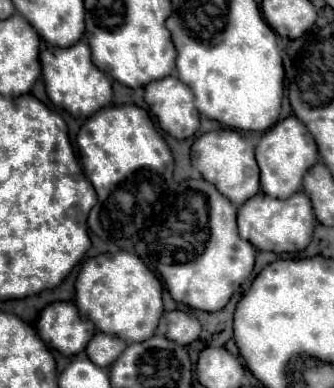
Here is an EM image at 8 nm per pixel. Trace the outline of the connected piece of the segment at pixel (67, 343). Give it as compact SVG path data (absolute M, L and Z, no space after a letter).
M57 301L43 309L37 323L39 337L61 355L73 357L85 351L95 333L95 325L77 313L71 301Z

